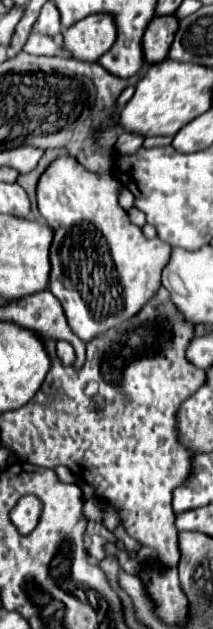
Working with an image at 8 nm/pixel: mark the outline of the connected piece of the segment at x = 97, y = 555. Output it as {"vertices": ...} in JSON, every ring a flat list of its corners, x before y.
{"vertices":[[98,535,92,537,92,543,86,547,86,551,88,551,88,555,90,555,92,561,94,561,94,559,100,561,100,559,106,557,106,553,104,553,104,543,106,543,106,539,102,539,102,537,98,537]]}

